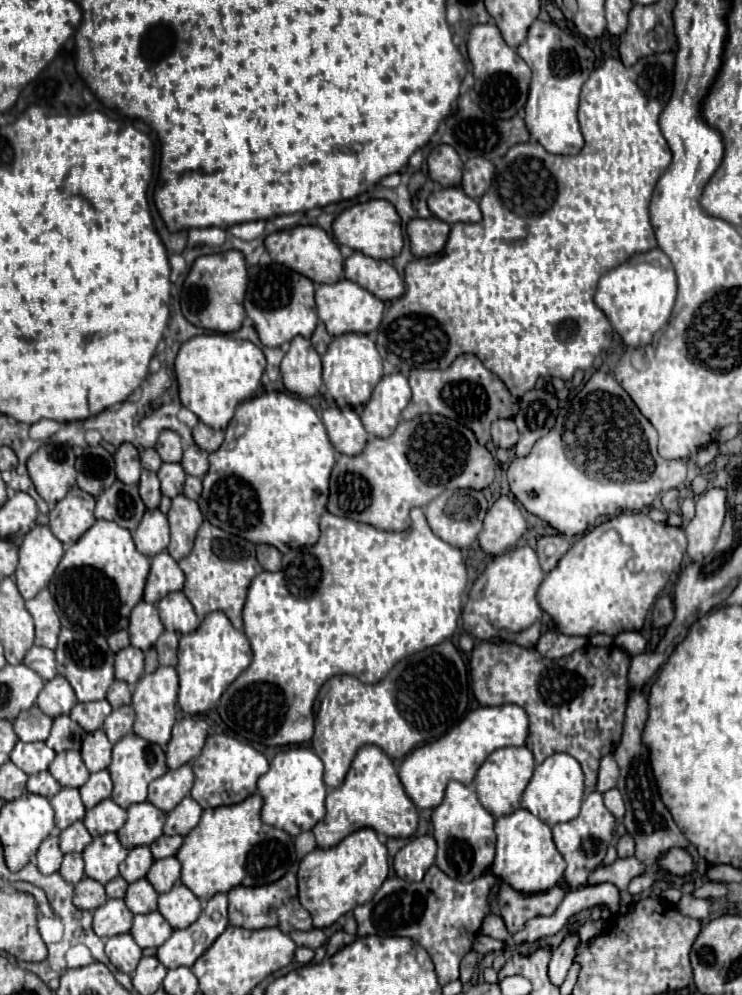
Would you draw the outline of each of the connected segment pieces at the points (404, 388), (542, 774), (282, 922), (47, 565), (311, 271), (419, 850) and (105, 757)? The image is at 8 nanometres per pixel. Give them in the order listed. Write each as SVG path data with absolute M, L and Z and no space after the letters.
M402 374L384 376L362 412L362 424L368 434L386 438L400 422L400 412L410 402L410 386Z
M554 754L536 766L530 784L522 796L522 808L538 816L544 824L556 826L560 822L570 822L580 812L580 802L584 796L584 774L570 754Z
M288 872L278 880L278 884L262 886L262 888L246 888L246 886L236 886L228 892L228 922L232 926L248 928L248 930L258 930L258 928L280 928L284 932L290 930L310 930L312 920L306 908L298 902L298 888L296 888L296 876Z
M34 526L20 546L20 564L16 568L16 586L28 600L48 586L60 558L64 554L62 542L48 526Z
M294 226L290 230L280 230L266 236L264 244L274 262L288 266L290 270L310 278L316 284L334 284L342 276L344 260L338 250L338 244L318 226Z
M428 834L416 836L394 856L394 870L404 880L420 882L426 870L434 864L434 856L436 840Z
M102 730L90 732L82 742L82 760L90 772L106 770L112 758L112 744Z

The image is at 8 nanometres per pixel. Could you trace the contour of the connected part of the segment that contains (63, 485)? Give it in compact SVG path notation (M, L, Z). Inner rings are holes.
M44 442L28 458L28 474L36 486L36 492L48 504L62 500L76 484L76 456L70 446Z

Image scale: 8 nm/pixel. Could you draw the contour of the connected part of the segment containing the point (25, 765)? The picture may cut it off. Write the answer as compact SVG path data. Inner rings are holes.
M18 742L12 750L10 760L26 774L36 774L36 772L48 770L54 756L56 756L56 752L52 748L48 748L44 742L32 742L32 744Z

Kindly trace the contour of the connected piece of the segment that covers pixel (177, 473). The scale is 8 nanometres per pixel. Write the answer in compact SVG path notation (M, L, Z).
M162 464L162 468L158 470L158 478L160 478L160 484L162 484L164 496L174 498L174 496L182 494L186 472L182 470L180 464Z

